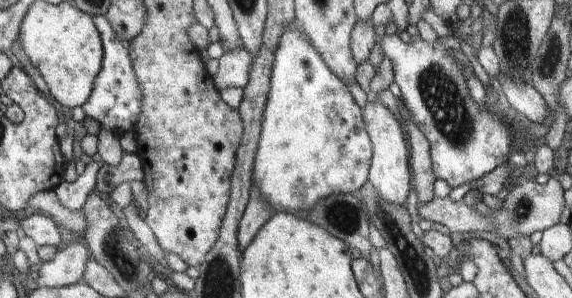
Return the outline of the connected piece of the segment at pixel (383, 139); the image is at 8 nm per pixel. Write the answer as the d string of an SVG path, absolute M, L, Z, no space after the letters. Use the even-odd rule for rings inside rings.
M380 99L367 101L362 111L365 128L373 145L368 180L386 201L394 205L406 206L411 180L408 147L402 127Z

